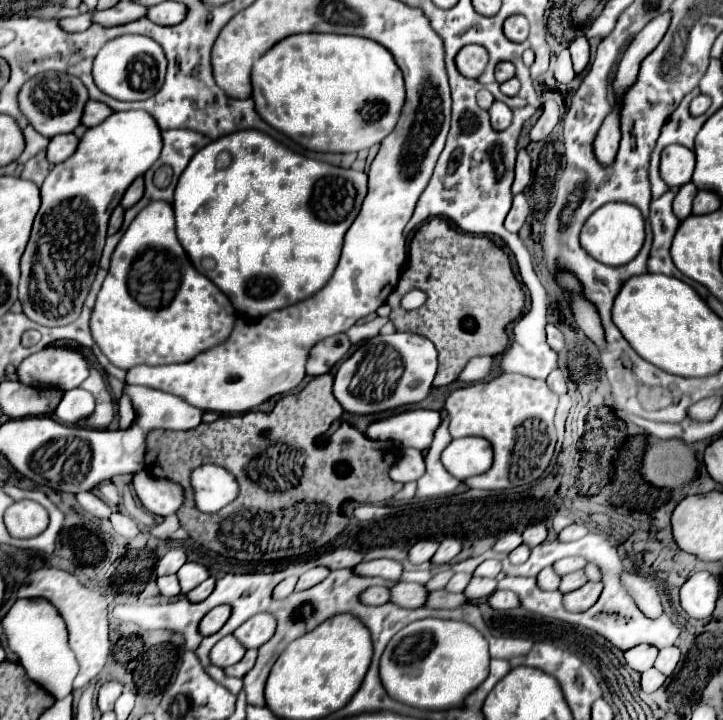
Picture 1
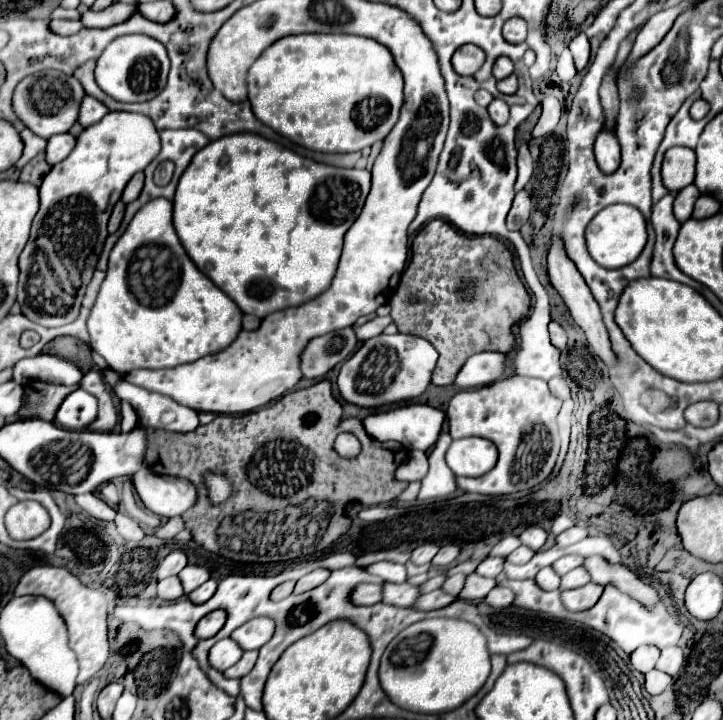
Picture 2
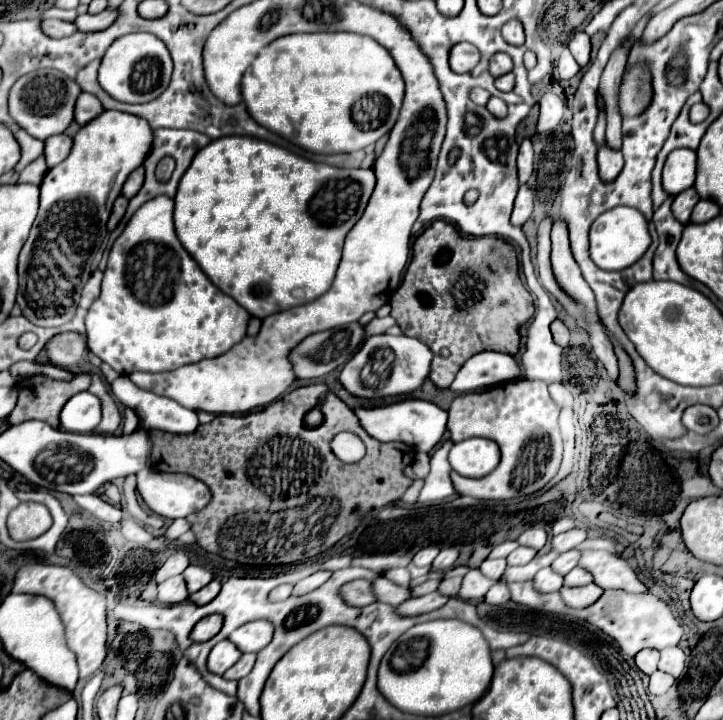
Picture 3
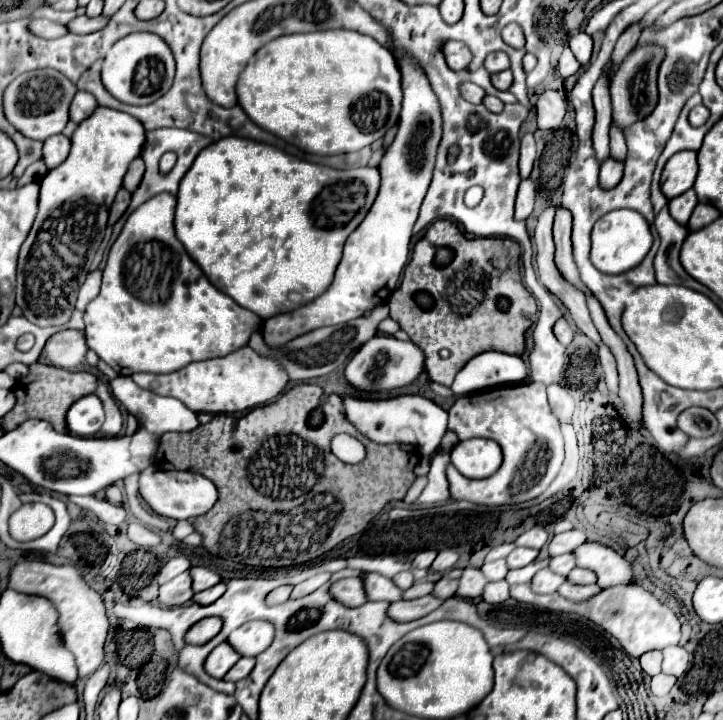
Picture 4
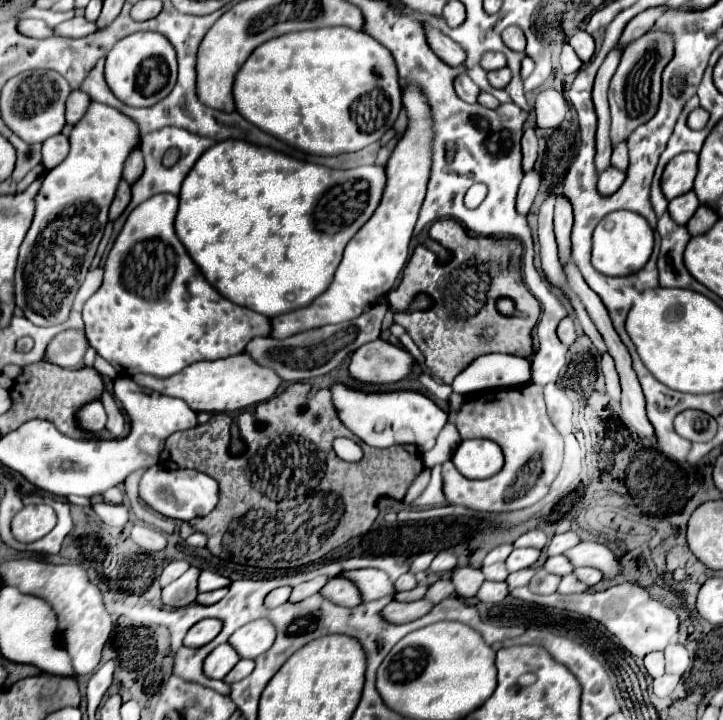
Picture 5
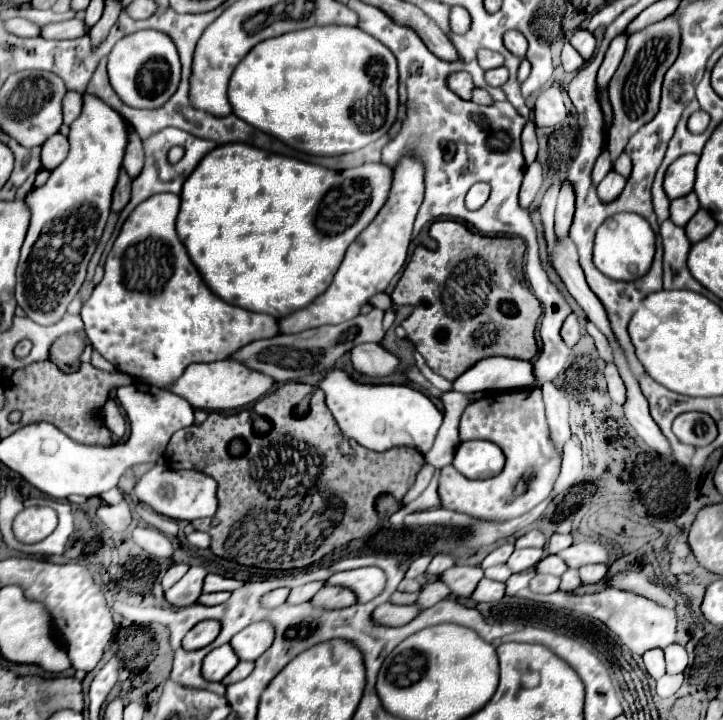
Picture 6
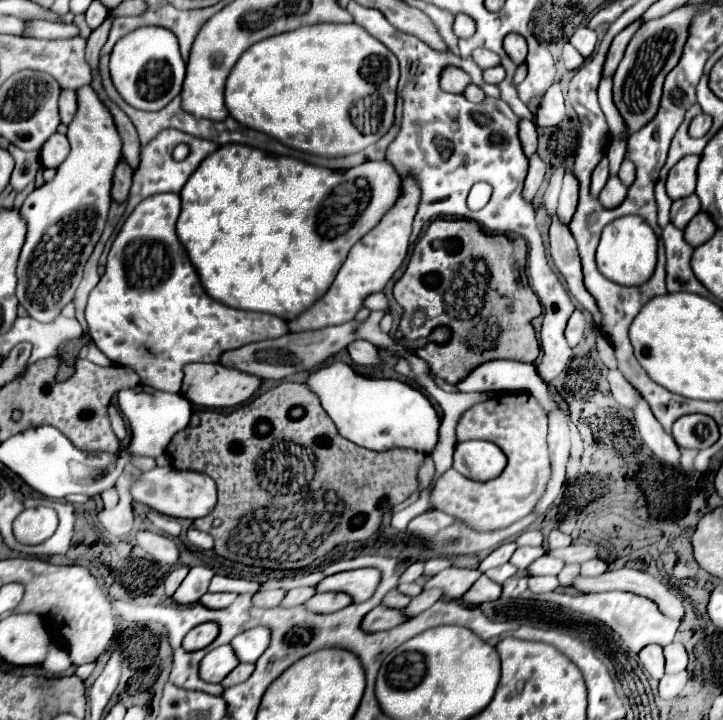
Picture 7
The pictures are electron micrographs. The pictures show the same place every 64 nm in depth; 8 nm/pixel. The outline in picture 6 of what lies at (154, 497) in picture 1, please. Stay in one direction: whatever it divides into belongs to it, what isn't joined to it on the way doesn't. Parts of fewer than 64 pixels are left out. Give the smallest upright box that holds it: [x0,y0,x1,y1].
[134,466,216,520]

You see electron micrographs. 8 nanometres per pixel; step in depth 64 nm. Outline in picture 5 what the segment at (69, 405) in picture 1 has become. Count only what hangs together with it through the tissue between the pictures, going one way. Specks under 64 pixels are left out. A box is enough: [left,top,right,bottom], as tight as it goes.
[78,402,106,432]

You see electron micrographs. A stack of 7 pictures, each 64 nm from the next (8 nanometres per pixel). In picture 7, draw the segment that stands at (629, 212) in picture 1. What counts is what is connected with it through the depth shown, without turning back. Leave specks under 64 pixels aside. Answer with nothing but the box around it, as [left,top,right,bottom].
[596,216,658,286]

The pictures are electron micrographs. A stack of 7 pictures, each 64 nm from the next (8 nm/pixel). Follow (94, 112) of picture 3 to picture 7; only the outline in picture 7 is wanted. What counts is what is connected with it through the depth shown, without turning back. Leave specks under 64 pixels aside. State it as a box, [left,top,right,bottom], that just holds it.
[58,90,76,124]

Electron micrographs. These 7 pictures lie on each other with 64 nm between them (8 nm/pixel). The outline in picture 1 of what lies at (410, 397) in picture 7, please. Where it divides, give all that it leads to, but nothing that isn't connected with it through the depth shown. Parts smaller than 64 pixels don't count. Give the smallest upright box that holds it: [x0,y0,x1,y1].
[366,410,440,450]

